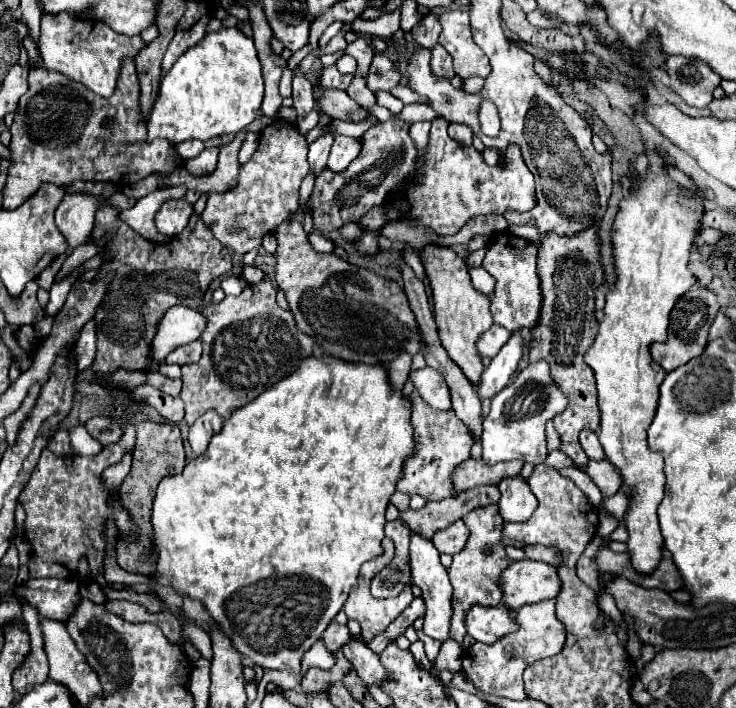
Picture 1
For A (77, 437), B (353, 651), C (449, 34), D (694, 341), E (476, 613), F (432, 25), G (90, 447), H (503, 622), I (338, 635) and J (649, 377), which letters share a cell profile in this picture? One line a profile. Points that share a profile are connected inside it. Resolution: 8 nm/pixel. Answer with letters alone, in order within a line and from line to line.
A G
B
C
D
E H
F
I
J

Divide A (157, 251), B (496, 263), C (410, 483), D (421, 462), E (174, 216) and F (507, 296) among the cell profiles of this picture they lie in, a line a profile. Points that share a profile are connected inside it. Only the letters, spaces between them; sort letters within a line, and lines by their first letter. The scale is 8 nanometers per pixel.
A
B F
C D
E

